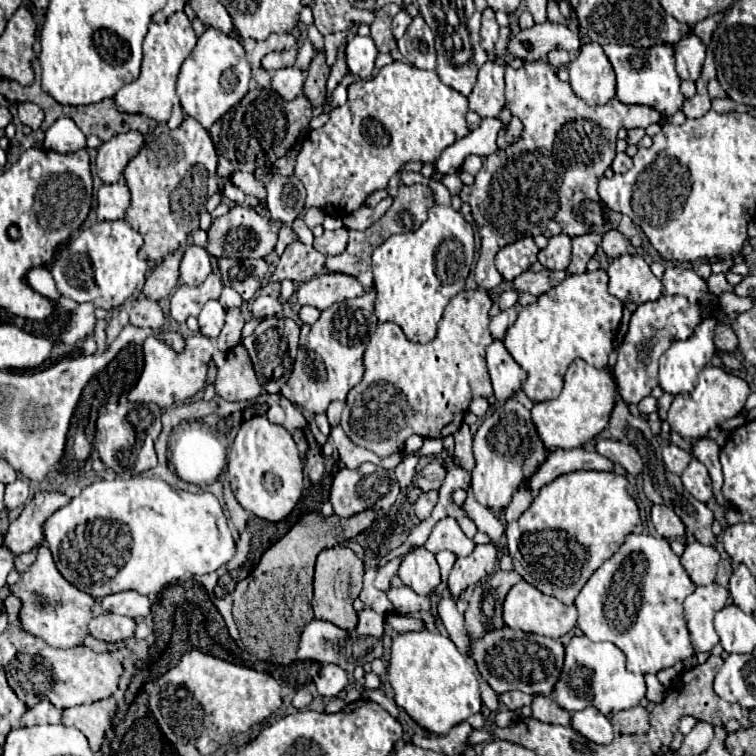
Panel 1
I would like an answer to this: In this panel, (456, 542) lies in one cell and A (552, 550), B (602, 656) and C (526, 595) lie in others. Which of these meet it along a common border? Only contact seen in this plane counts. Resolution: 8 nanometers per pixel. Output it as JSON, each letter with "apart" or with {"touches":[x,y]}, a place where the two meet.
{"A":"apart","B":"apart","C":"apart"}

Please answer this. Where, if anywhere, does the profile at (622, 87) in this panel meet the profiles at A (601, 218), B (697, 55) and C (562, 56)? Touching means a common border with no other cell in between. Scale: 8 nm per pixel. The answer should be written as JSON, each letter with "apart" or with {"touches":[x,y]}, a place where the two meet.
{"A":{"touches":[643,105]},"B":{"touches":[674,63]},"C":"apart"}

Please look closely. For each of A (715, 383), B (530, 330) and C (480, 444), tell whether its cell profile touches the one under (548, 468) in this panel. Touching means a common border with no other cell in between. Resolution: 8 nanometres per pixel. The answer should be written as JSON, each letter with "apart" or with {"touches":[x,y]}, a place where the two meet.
{"A":"apart","B":"apart","C":{"touches":[536,471]}}

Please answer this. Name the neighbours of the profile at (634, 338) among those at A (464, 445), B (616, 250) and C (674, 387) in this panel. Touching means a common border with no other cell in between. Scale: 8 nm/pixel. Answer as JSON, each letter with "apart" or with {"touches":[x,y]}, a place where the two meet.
{"A":"apart","B":"apart","C":{"touches":[671,344]}}

